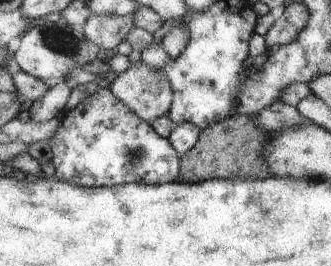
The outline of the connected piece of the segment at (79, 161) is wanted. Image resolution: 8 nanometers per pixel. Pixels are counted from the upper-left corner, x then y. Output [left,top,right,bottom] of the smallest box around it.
[49,88,181,187]

